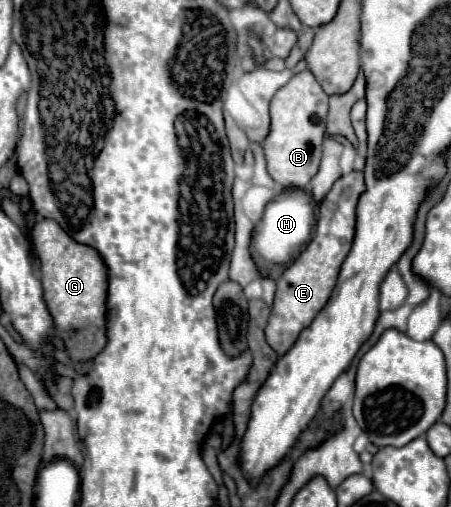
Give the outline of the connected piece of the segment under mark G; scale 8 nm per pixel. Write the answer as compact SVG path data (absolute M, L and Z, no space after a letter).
M45 219L31 231L35 255L41 261L41 281L45 303L55 319L55 331L65 341L67 351L77 361L87 361L99 355L107 343L107 267L101 255L83 243L71 239L57 221Z

